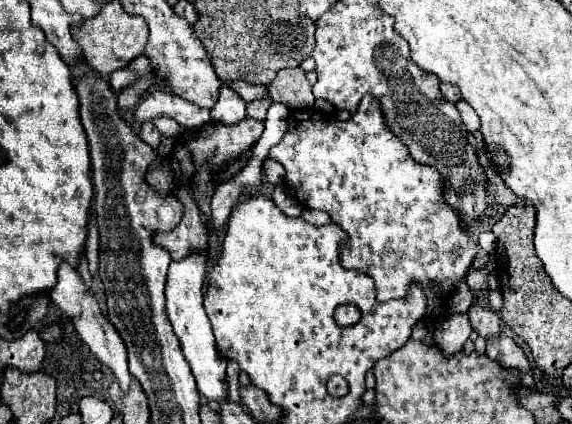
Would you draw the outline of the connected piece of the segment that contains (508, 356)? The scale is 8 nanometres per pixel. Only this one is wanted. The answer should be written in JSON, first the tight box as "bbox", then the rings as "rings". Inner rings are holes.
{"bbox":[486,335,534,387],"rings":[[[500,335],[500,341],[488,341],[486,355],[494,361],[498,361],[504,367],[516,367],[522,371],[522,387],[532,387],[534,379],[530,373],[530,363],[522,351],[522,347],[506,335]]]}

